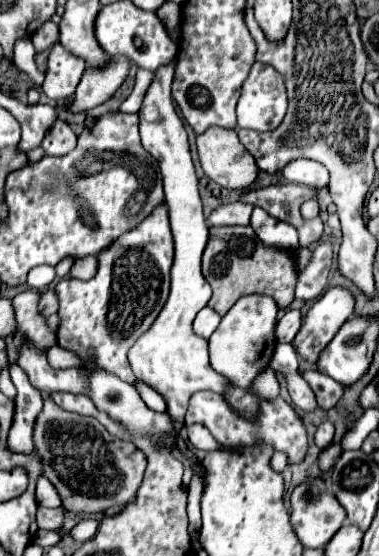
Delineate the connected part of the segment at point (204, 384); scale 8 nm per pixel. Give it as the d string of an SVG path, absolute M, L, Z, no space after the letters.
M176 60L172 64L164 64L164 68L158 68L154 72L154 80L144 96L142 108L138 112L140 118L140 138L142 146L156 158L162 180L164 180L164 202L168 206L170 214L170 226L174 236L174 264L172 264L172 286L170 296L150 326L148 332L144 332L138 342L130 348L128 358L132 364L132 370L138 380L154 388L162 398L166 400L166 412L172 420L178 424L184 424L184 414L188 408L188 400L196 390L224 390L224 378L218 376L208 362L208 340L202 336L196 336L192 330L192 322L202 310L210 296L210 284L204 280L200 272L200 256L204 252L204 246L208 242L208 226L206 218L202 214L202 202L198 194L198 178L194 172L190 148L188 148L188 136L184 130L184 124L180 116L176 114L170 86L172 76L176 70Z

